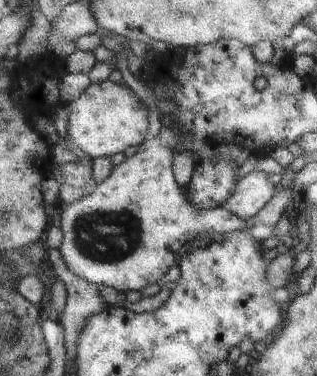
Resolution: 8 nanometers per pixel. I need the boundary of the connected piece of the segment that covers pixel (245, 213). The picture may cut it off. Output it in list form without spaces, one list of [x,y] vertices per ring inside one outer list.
[[[254,170],[239,180],[231,198],[222,207],[245,221],[251,221],[251,218],[255,219],[277,194],[277,186],[269,180],[269,174]]]

